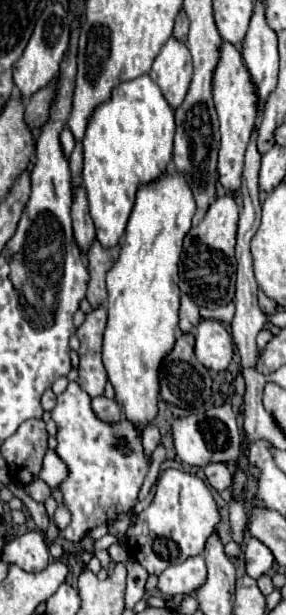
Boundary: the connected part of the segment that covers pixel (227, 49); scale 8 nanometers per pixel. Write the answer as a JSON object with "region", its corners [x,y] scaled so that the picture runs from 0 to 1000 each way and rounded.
{"region":[[[780,68],[773,75],[773,98],[759,104],[745,124],[745,163],[773,198],[773,244],[766,244],[766,296],[801,312],[836,312],[843,306],[843,280],[857,267],[857,244],[878,228],[878,218],[899,205],[899,182],[906,182],[906,156],[899,140],[850,104],[843,85],[815,78],[815,72]]]}

